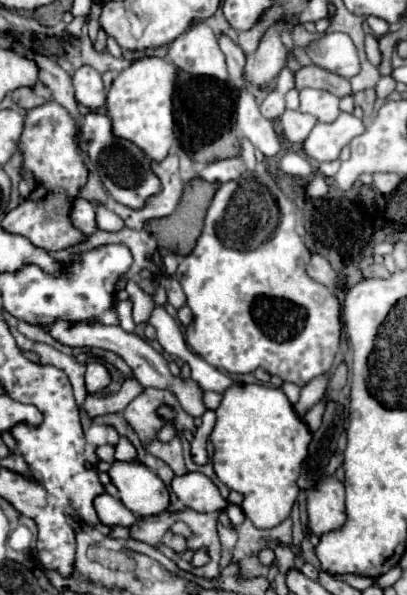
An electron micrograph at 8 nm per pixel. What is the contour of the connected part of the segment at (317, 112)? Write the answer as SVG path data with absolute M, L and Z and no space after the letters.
M300 90L300 110L316 116L320 122L334 122L340 114L338 98L326 90Z

